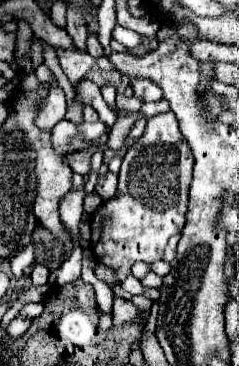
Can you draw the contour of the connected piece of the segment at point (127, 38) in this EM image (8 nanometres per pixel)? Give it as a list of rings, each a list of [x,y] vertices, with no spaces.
[[[116,24],[114,30],[112,30],[112,38],[118,40],[118,42],[122,42],[126,48],[136,48],[136,46],[142,44],[140,34],[136,34],[136,32],[132,32],[132,30],[126,30],[126,28],[118,26],[118,24]]]

